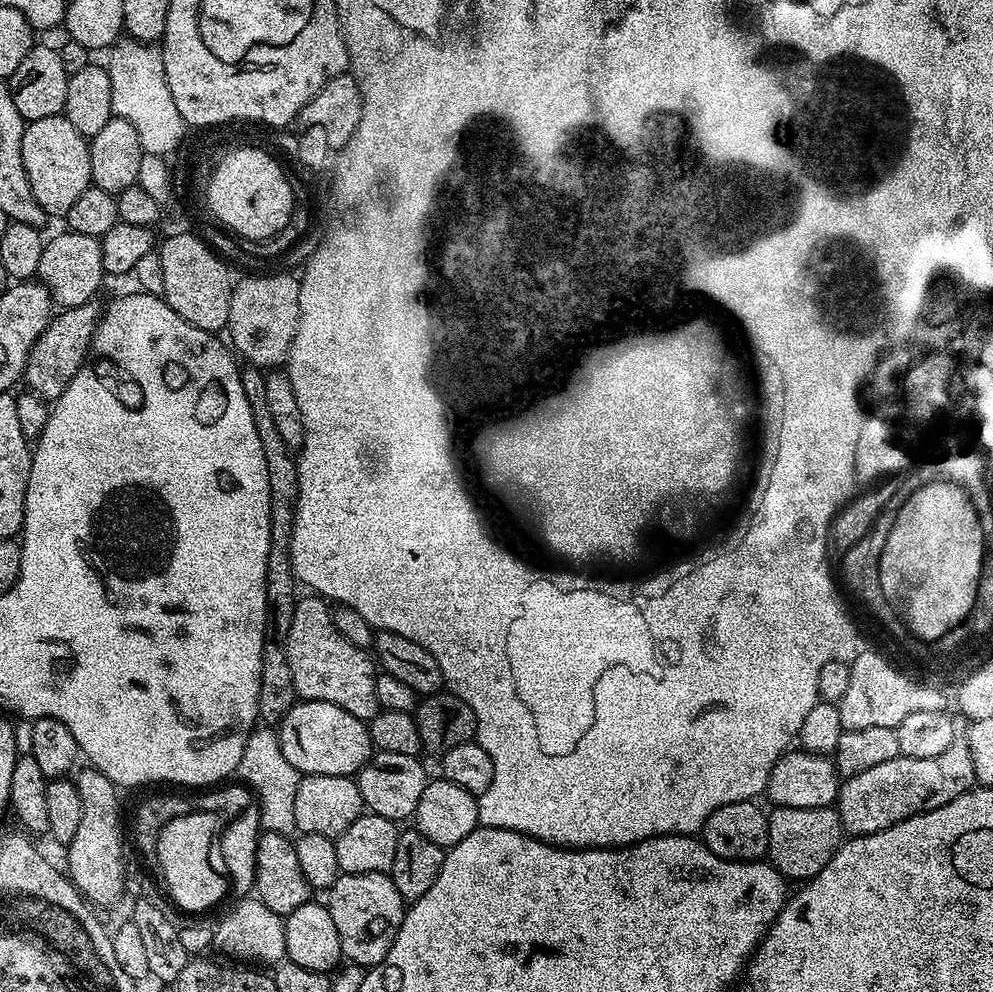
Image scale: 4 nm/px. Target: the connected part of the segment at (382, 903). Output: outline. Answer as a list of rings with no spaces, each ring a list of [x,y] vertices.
[[[346,872],[332,883],[326,896],[330,918],[334,918],[334,926],[338,929],[338,942],[342,942],[341,957],[361,966],[382,963],[402,926],[406,911],[406,901],[398,894],[398,886],[394,886],[391,875]]]

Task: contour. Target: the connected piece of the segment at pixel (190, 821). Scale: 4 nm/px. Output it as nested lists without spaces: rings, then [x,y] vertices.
[[[196,811],[174,817],[162,826],[158,834],[157,862],[160,876],[168,887],[168,896],[184,912],[204,912],[212,908],[230,892],[229,881],[223,871],[212,869],[214,845],[218,840],[218,824],[208,815],[199,816]]]

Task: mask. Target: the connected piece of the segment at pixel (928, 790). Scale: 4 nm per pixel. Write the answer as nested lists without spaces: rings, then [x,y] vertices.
[[[958,738],[943,754],[934,758],[898,755],[890,758],[890,762],[847,777],[841,783],[834,807],[849,837],[869,836],[911,816],[919,816],[921,812],[938,810],[946,806],[946,802],[954,802],[954,798],[969,792],[976,783],[970,746],[967,739]]]

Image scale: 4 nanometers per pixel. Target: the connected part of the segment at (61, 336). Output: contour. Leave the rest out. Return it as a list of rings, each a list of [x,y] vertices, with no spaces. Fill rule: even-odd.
[[[89,302],[77,308],[65,308],[42,330],[28,355],[28,364],[22,377],[27,391],[40,396],[45,402],[55,402],[66,390],[66,386],[85,367],[84,359],[90,356],[92,335],[102,315],[101,305]]]

